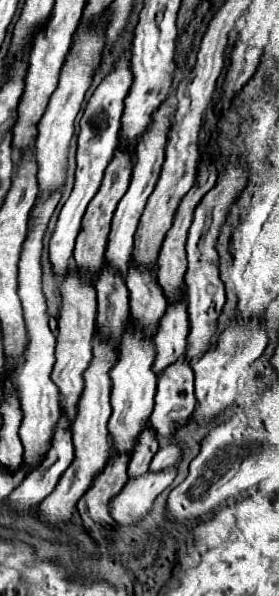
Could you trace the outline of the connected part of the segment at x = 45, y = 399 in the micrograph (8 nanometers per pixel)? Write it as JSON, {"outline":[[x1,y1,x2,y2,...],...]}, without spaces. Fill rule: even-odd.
{"outline":[[55,191,55,195,47,197,45,203,41,203,35,211,35,221,33,221,33,231,27,237,27,243,23,243,23,251,21,251,21,259,19,259,19,297,23,303,23,311,25,311,25,321,27,321,27,337,29,337,29,345,25,351,25,363,21,365,21,371,17,375,17,387,19,387,19,405,23,411,23,421,19,427,19,437,23,443,23,471,31,473,35,471,41,461,45,459,49,447,51,447,51,439,53,439,53,429,55,423,61,417,61,409,59,409,59,389,55,387,55,383,51,381,51,367,55,365,55,335,51,333,49,325,47,325,47,305,45,305,45,297,41,293,41,239,43,233,47,229,49,217,53,215,57,203,59,203,61,193]]}

